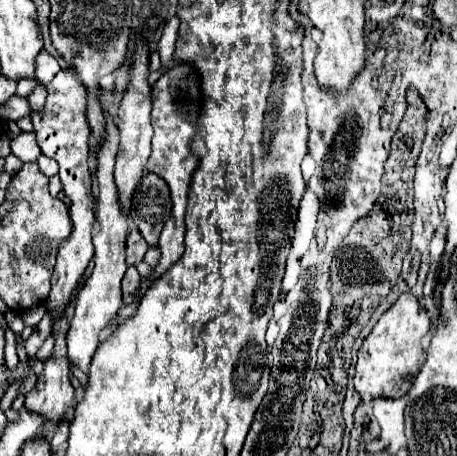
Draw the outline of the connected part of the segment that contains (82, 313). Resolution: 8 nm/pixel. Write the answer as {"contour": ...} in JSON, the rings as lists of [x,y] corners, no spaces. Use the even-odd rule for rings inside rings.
{"contour":[[[107,118],[107,136],[103,140],[101,150],[97,152],[97,204],[95,204],[95,216],[97,216],[97,228],[93,236],[95,244],[95,268],[83,288],[77,292],[75,298],[75,312],[69,322],[67,332],[67,358],[71,366],[77,366],[83,372],[89,372],[89,364],[93,358],[93,352],[99,346],[99,332],[109,324],[109,320],[117,314],[121,308],[121,280],[127,270],[125,264],[125,238],[127,238],[127,216],[123,216],[121,206],[117,202],[117,186],[113,182],[113,166],[115,166],[115,154],[119,144],[119,130],[115,124]]]}

